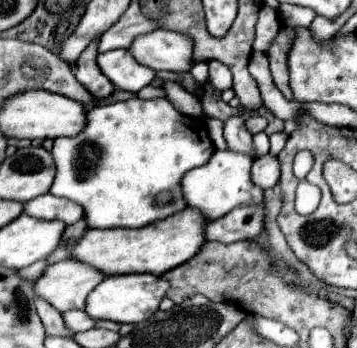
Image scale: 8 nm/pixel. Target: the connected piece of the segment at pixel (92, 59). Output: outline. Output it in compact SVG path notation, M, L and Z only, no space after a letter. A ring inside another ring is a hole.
M98 38L92 40L88 44L88 48L80 54L80 58L76 62L76 78L82 86L86 86L90 92L94 92L94 96L98 96L98 100L104 100L106 96L110 96L114 92L114 84L100 72L98 64L96 64L96 56L98 56Z

